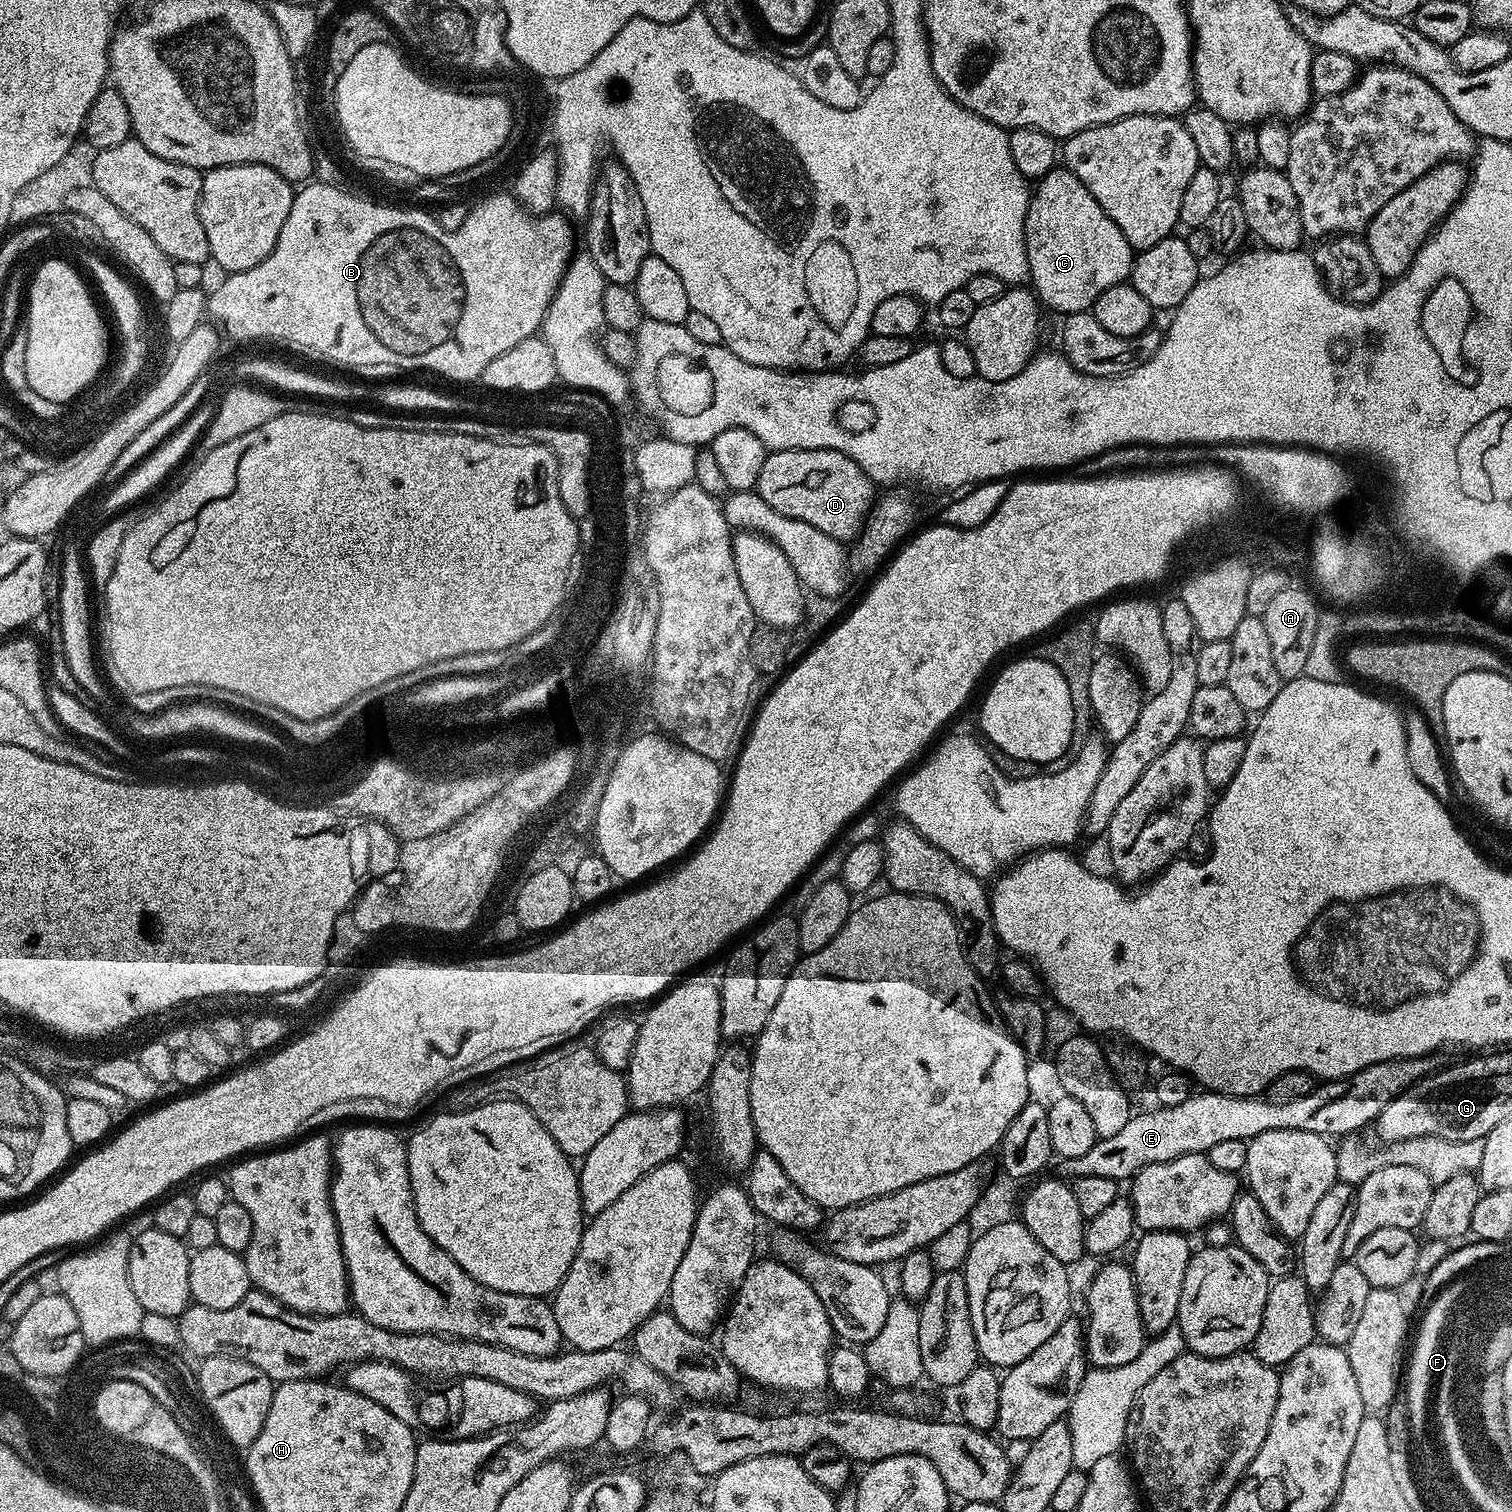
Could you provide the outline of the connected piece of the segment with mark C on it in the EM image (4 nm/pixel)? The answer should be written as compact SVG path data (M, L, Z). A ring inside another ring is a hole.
M1063 166L1053 168L1050 174L1046 174L1035 185L1028 202L1028 213L1026 214L1024 233L1026 234L1026 254L1030 262L1030 270L1028 271L1030 284L1041 305L1043 305L1045 309L1053 308L1054 311L1060 312L1059 314L1087 312L1098 298L1098 294L1102 294L1102 290L1110 290L1110 286L1123 284L1131 277L1134 249L1130 246L1130 242L1126 242L1122 230L1118 230L1118 226L1114 226L1114 222L1108 217L1106 210L1102 210L1102 206L1098 206L1098 202L1094 202L1094 194L1090 194L1090 190L1086 190L1086 186L1082 186L1082 182L1078 182L1078 178L1075 174L1068 171L1068 169Z

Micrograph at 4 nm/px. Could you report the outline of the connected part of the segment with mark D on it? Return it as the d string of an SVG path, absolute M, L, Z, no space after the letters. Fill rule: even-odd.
M791 448L781 452L769 451L762 462L762 474L758 474L758 482L754 490L774 510L790 518L810 522L810 526L818 526L818 530L830 534L841 542L852 542L857 539L874 505L872 479L860 469L858 462L854 462L838 450L826 450L825 448Z

